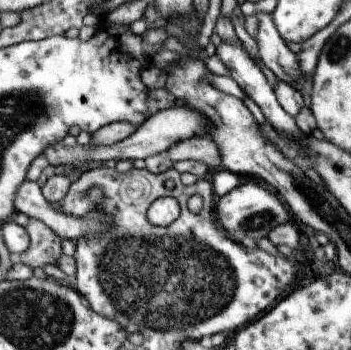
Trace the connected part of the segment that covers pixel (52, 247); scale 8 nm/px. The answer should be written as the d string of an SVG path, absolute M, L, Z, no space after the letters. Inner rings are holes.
M28 219L29 222L25 229L29 236L29 247L17 261L30 266L32 269L43 269L44 265L48 264L57 265L57 259L63 253L61 251L62 238L41 220Z

